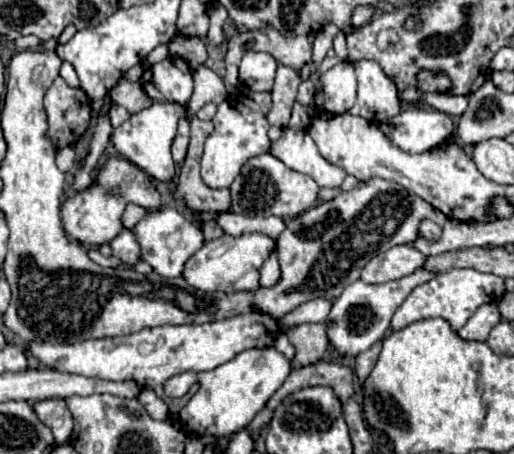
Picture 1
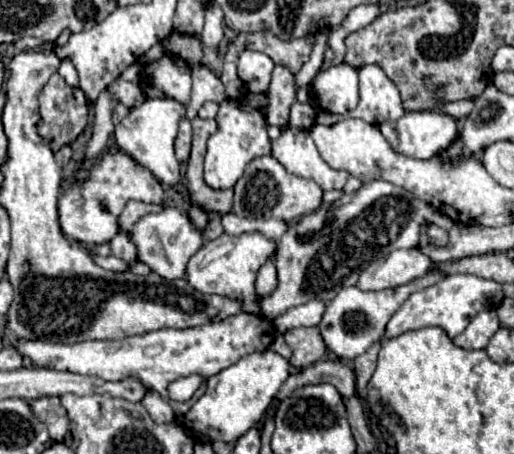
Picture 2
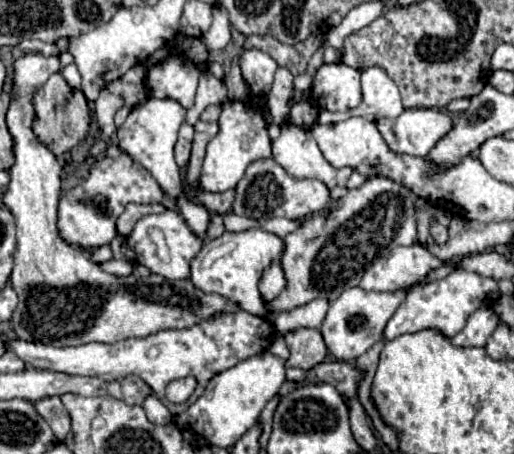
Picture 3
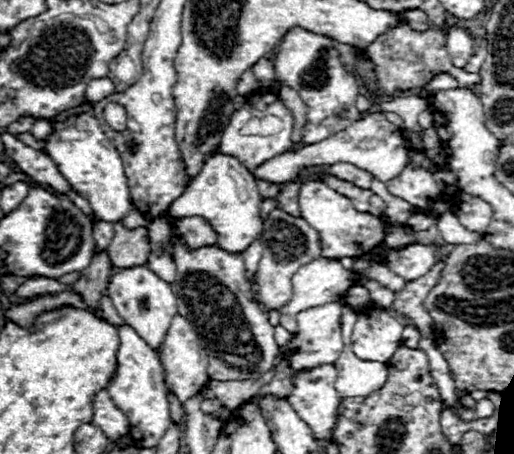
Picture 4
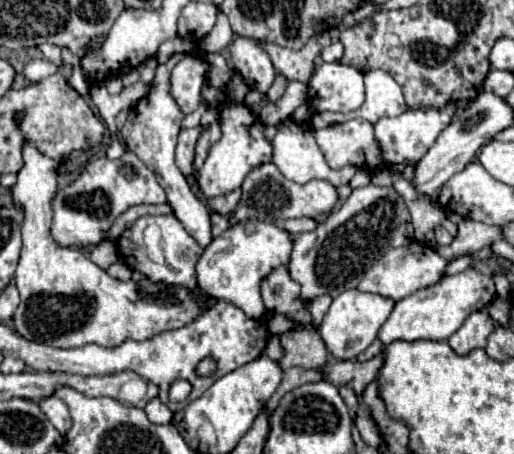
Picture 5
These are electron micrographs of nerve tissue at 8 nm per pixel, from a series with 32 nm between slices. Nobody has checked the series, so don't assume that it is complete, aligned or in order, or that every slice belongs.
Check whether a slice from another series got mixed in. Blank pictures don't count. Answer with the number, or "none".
none

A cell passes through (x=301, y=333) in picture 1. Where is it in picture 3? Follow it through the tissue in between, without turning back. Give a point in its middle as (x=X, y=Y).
(x=308, y=349)

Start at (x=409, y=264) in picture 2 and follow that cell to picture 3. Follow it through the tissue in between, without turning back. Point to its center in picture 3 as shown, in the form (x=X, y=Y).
(x=405, y=266)

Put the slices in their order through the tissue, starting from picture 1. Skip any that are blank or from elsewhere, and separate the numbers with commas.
1, 2, 3, 4, 5

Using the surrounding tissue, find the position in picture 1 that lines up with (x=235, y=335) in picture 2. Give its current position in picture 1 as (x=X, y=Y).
(x=235, y=333)

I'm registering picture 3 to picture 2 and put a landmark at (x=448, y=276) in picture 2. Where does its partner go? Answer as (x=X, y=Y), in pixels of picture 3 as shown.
(x=447, y=273)

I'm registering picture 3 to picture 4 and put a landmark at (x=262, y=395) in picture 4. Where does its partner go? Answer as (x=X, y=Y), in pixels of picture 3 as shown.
(x=420, y=186)

